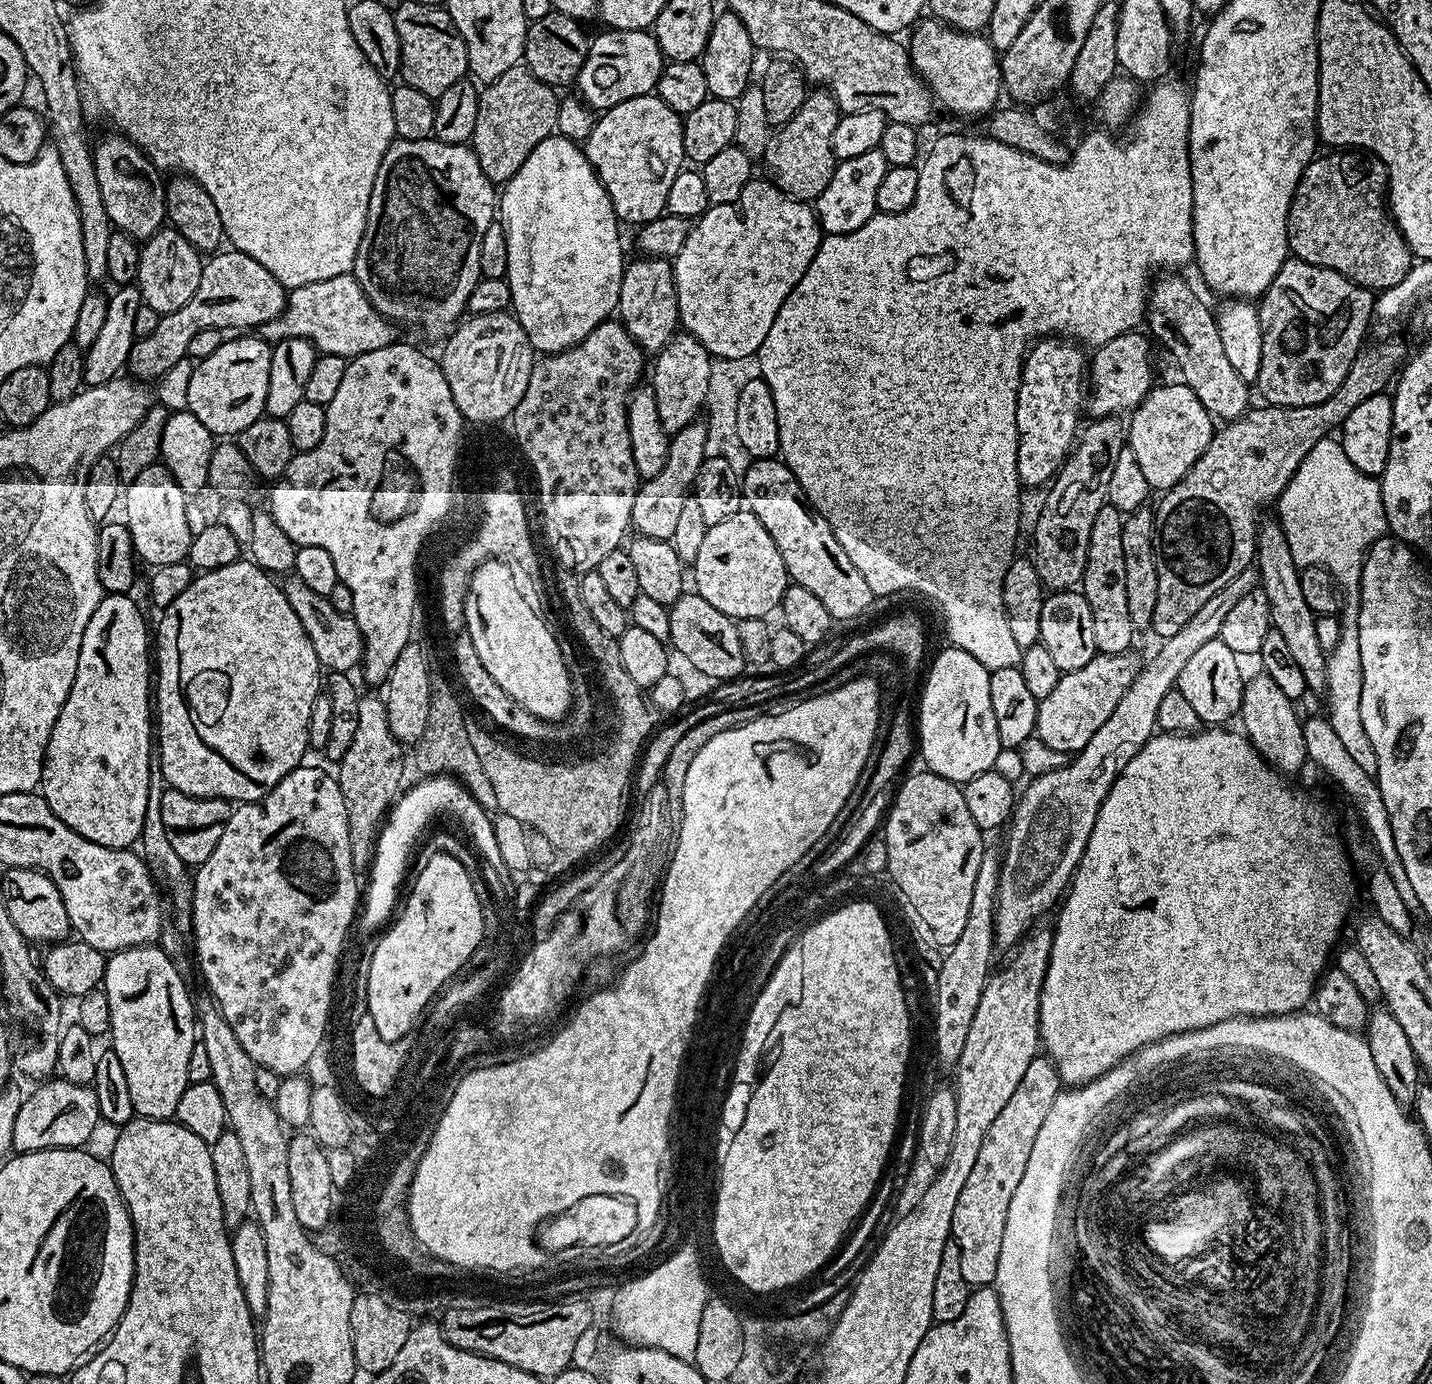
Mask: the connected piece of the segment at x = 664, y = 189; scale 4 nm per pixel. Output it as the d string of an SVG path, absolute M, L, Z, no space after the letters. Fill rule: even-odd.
M655 94L618 102L618 106L599 113L594 130L590 130L590 138L583 141L582 147L614 206L617 220L625 225L643 226L665 215L666 194L670 194L670 186L686 160L682 146L683 129L681 113L670 110L670 106Z

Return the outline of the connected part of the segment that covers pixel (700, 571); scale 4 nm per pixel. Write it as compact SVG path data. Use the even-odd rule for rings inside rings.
M742 510L738 514L730 514L726 522L718 522L718 526L710 526L702 547L698 549L698 558L691 561L690 576L696 579L694 590L714 610L722 610L731 620L742 621L746 618L768 618L771 612L779 609L780 600L790 583L786 562L782 562L782 554L778 554L778 546L774 546L774 538L766 534L766 526L758 522L753 512Z

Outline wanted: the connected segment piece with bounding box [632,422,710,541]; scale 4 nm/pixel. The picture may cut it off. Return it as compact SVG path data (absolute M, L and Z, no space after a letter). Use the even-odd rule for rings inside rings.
M693 422L687 424L678 433L675 433L668 442L668 457L666 466L661 473L654 474L652 480L643 481L634 498L634 510L632 511L632 528L646 538L671 541L674 529L679 521L682 505L693 491L698 470L706 458L710 448L707 423Z

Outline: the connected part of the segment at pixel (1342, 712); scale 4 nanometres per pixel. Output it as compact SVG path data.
M1345 607L1342 612L1342 627L1338 646L1328 657L1328 711L1326 717L1334 732L1338 734L1339 741L1351 755L1366 770L1366 774L1375 777L1378 770L1378 758L1374 754L1374 746L1370 746L1370 738L1366 738L1366 730L1362 726L1362 650L1358 646L1357 609Z

